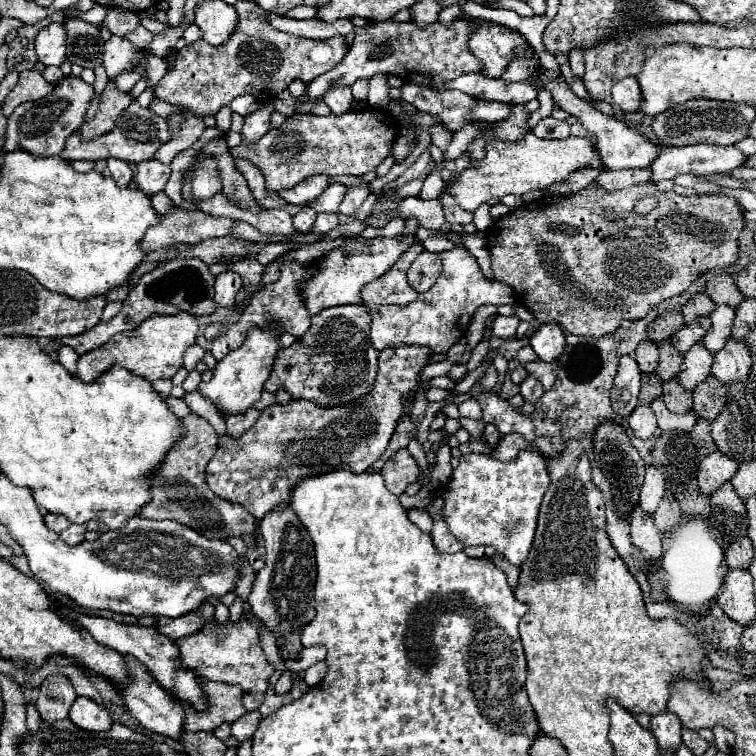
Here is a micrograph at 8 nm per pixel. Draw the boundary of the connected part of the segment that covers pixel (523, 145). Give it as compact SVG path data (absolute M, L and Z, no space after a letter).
M526 132L520 140L504 142L504 140L490 140L484 148L484 158L480 162L468 162L470 166L460 172L456 180L446 182L444 192L456 200L456 204L462 210L474 212L480 204L484 204L490 198L502 198L506 194L518 194L520 192L532 192L534 188L548 188L554 182L562 182L568 178L568 174L576 168L586 166L598 166L602 168L602 162L598 160L596 148L586 140L578 136L568 136L566 140L542 140L536 138L534 132Z

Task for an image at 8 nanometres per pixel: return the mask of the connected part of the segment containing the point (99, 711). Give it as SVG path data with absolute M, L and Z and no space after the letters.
M78 696L74 700L74 704L70 708L70 720L78 728L84 728L84 730L90 730L90 732L106 730L112 724L108 712L100 704L96 704L94 700L84 698L84 696Z

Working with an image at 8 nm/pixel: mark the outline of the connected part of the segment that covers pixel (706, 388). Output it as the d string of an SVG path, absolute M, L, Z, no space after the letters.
M712 374L694 388L694 412L700 418L714 420L726 400L726 386L722 386Z

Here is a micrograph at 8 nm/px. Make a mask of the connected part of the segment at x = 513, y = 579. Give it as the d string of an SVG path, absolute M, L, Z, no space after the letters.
M500 558L498 562L496 562L496 566L508 576L508 584L514 588L516 584L518 584L518 576L520 576L520 568L516 568L516 566L512 566L506 558Z

